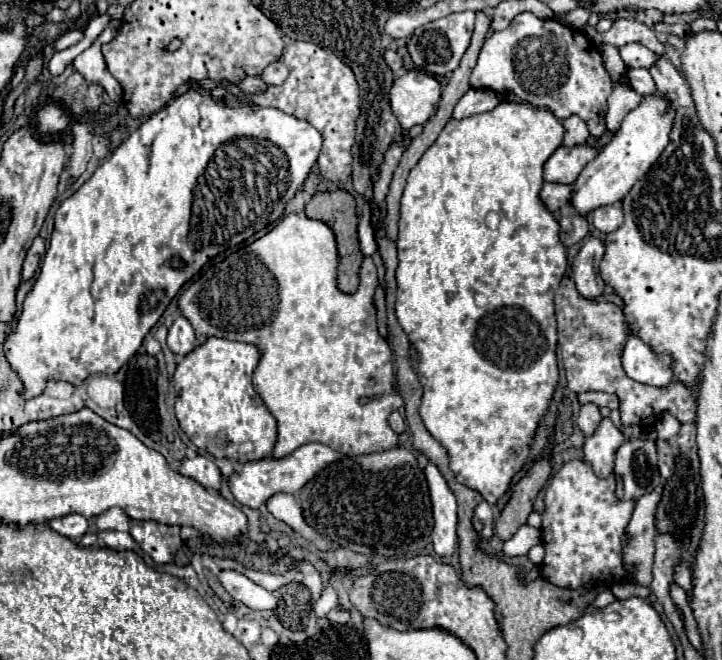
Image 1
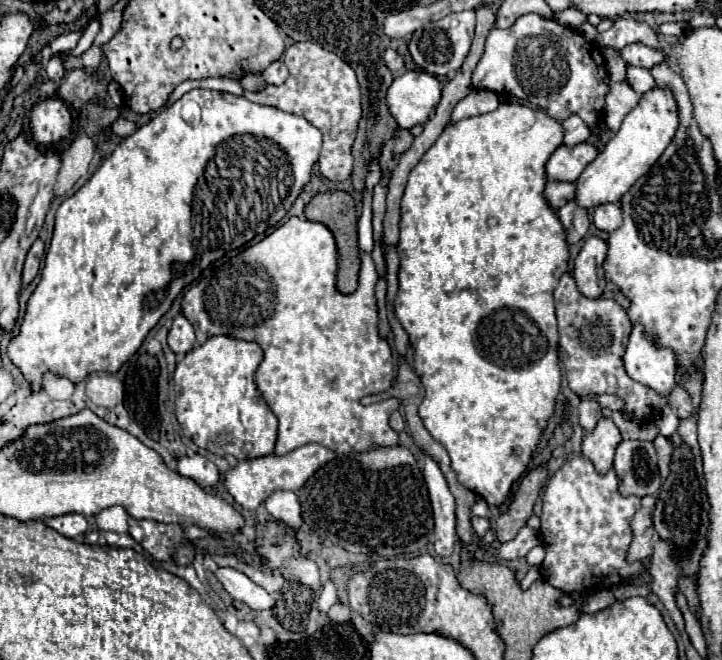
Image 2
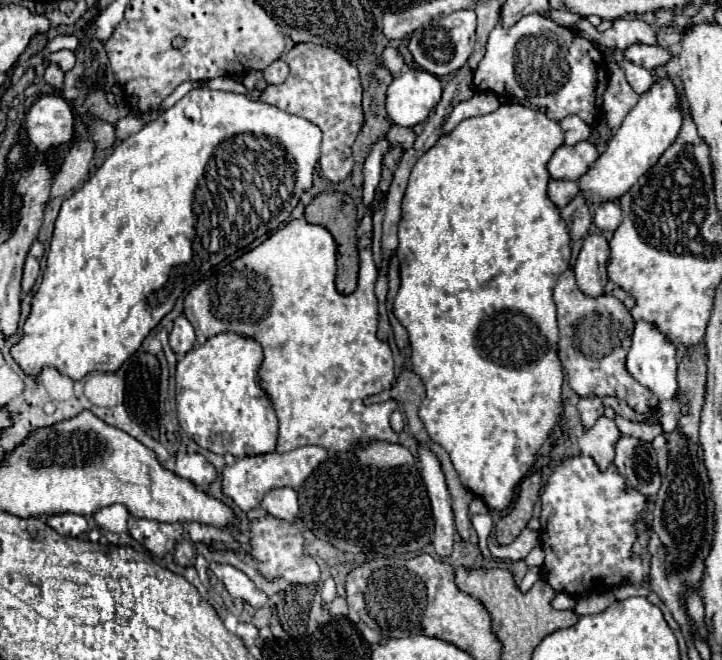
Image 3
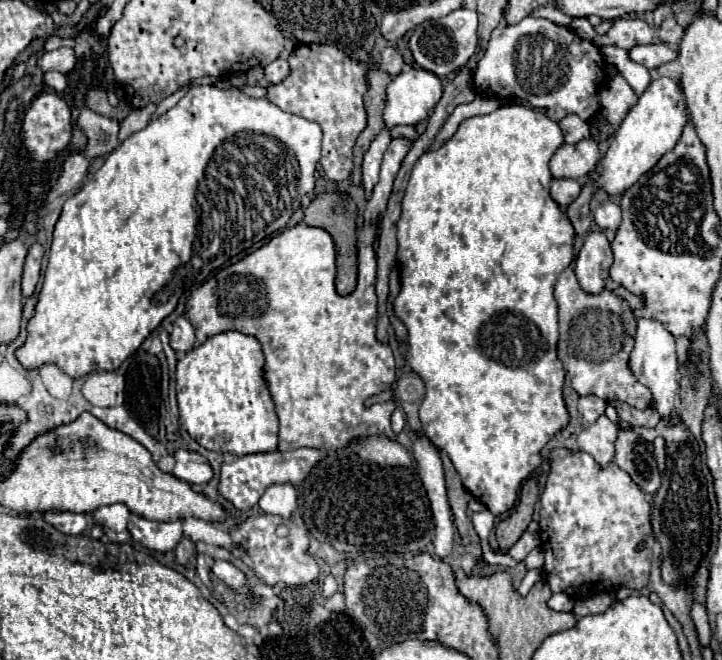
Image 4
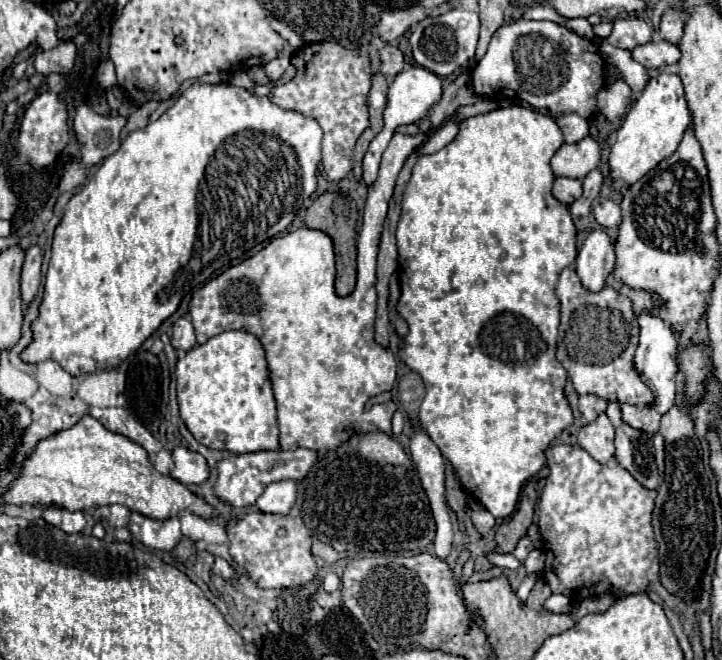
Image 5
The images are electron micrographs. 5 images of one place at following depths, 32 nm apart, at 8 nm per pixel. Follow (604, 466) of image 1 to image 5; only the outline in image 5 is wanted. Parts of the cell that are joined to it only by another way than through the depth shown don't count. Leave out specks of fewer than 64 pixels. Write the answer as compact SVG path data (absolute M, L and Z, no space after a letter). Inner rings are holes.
M600 414L592 424L586 424L578 432L578 444L596 462L606 464L614 456L614 426L606 414Z

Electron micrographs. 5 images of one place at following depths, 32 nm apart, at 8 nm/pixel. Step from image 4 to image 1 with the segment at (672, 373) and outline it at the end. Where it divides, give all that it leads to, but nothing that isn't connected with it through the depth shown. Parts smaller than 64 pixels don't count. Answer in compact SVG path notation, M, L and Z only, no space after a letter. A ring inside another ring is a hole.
M628 336L624 352L622 352L622 368L624 372L642 384L650 386L666 386L672 382L672 370L668 360L656 358L654 352L634 336ZM662 416L662 420L656 422L656 434L658 434L658 440L664 440L664 442L672 442L676 436L678 436L678 430L680 430L680 422L672 416Z

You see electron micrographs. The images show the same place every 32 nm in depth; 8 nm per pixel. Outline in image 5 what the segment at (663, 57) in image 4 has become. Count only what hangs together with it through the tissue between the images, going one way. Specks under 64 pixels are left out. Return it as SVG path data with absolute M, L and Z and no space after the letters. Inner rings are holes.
M656 38L654 42L644 44L644 46L636 46L630 54L636 62L640 62L646 68L660 68L664 64L672 64L672 62L680 60L678 46L674 46L662 38Z

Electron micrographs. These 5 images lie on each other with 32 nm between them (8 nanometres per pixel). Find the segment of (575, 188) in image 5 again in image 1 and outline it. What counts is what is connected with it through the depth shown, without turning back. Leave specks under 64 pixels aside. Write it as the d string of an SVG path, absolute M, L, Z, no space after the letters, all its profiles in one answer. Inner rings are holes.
M548 182L540 190L540 200L548 212L558 212L568 202L568 192L572 192L572 186Z

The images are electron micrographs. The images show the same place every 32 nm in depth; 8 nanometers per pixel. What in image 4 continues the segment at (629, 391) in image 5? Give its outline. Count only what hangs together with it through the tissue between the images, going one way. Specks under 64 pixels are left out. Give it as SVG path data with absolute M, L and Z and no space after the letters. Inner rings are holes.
M566 268L554 288L554 298L558 302L558 324L560 324L560 342L558 342L558 358L566 368L566 374L570 376L570 384L572 388L580 394L580 396L588 396L594 394L598 398L614 398L614 400L622 400L628 402L634 408L646 410L654 404L652 392L642 386L630 372L628 368L628 356L632 352L632 340L636 334L636 320L632 316L632 310L628 308L628 304L614 296L608 290L602 290L600 294L586 294L576 280L576 274L570 268Z

